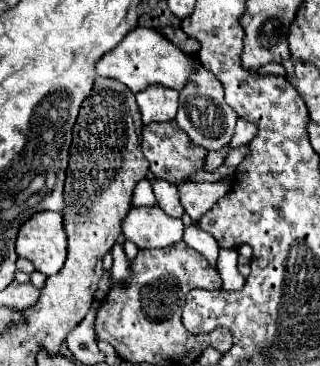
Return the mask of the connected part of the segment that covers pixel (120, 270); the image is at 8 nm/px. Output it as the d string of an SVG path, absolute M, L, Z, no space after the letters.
M116 244L112 248L112 256L114 256L114 266L110 268L110 276L112 276L112 284L124 282L124 278L130 278L130 262L124 254L124 248L120 244Z

